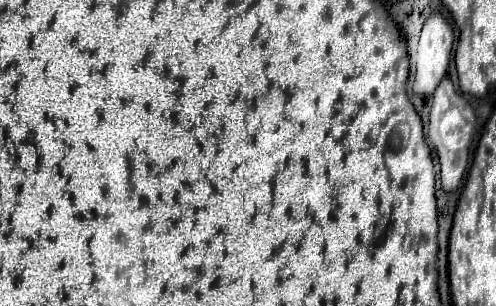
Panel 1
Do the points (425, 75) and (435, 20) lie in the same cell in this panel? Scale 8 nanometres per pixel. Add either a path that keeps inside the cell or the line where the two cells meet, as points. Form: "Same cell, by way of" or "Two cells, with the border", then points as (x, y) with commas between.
Same cell, by way of (432, 49)

